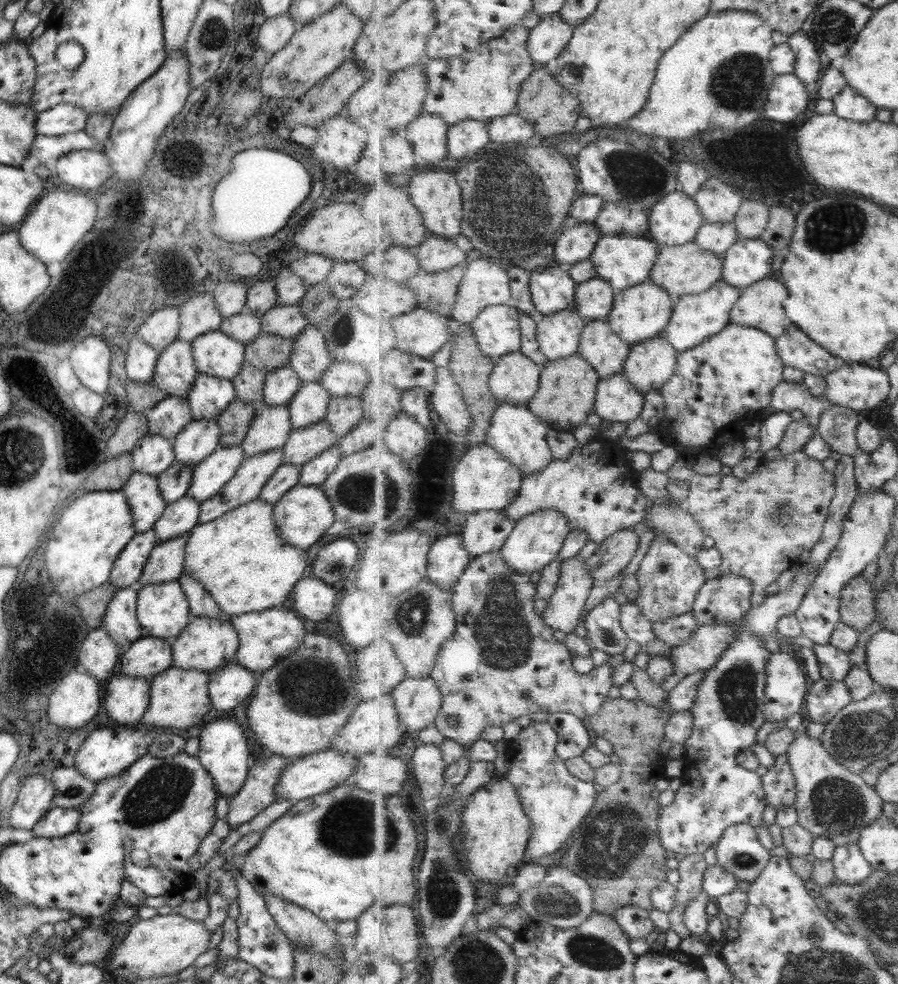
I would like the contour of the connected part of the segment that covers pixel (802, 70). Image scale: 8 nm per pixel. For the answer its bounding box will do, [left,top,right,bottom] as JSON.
[788,30,821,87]

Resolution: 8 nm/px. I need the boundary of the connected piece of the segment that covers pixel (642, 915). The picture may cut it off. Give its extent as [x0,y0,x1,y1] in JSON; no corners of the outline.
[614,905,657,939]

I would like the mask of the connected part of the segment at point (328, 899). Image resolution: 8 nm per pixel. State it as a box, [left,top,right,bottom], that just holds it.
[239,782,418,927]

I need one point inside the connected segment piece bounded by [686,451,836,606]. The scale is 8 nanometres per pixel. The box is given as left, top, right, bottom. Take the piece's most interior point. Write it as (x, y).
(762, 524)

